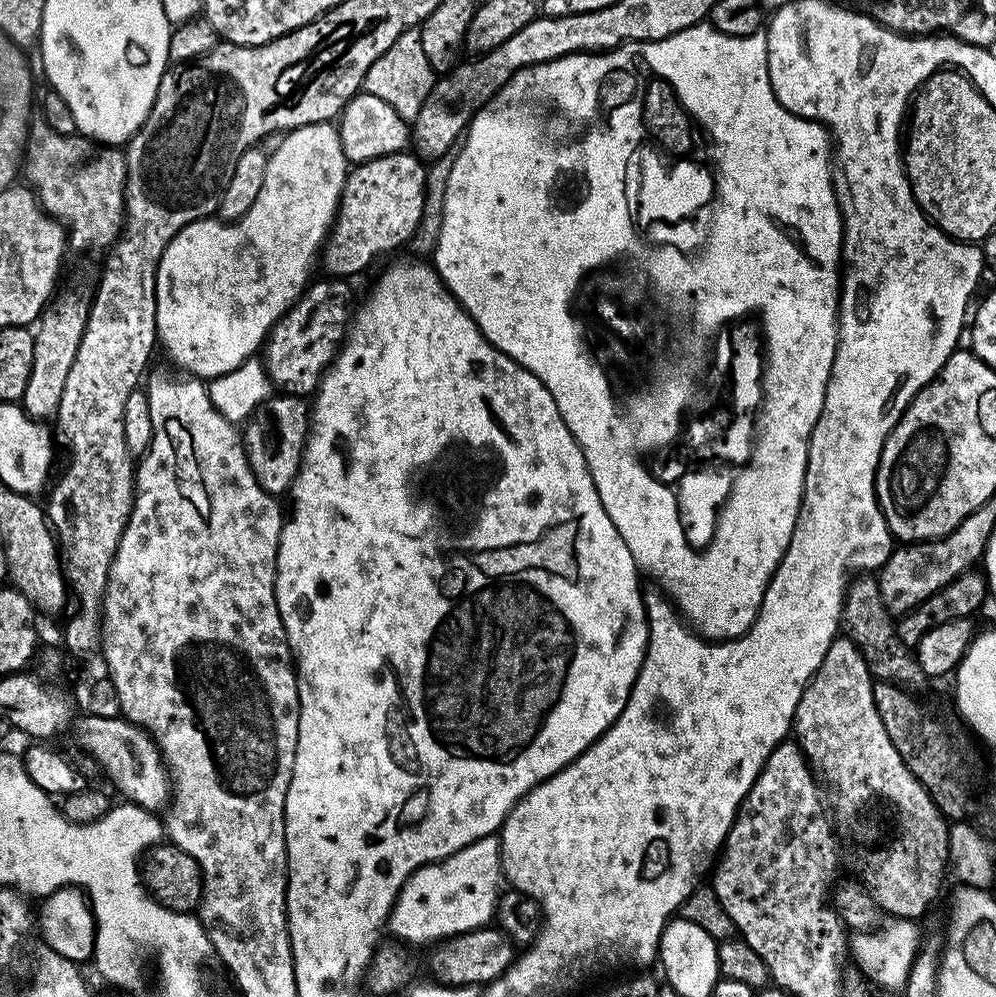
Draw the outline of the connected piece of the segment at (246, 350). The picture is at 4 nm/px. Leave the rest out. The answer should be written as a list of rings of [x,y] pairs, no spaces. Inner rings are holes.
[[[335,123],[307,124],[301,128],[293,128],[283,137],[284,140],[276,149],[271,149],[266,168],[266,182],[262,182],[262,194],[250,206],[250,210],[242,218],[225,222],[219,218],[205,218],[190,222],[180,233],[172,237],[166,246],[162,258],[158,262],[158,274],[156,275],[156,301],[158,302],[158,314],[156,315],[156,335],[161,349],[168,351],[168,356],[180,368],[185,368],[187,375],[199,378],[205,382],[211,382],[217,376],[222,376],[230,370],[245,364],[253,359],[261,351],[262,345],[267,341],[268,333],[272,327],[283,318],[285,312],[291,310],[292,305],[299,300],[305,288],[308,287],[312,276],[312,263],[317,263],[318,253],[323,249],[339,213],[345,184],[350,173],[350,161],[342,150],[340,134]]]

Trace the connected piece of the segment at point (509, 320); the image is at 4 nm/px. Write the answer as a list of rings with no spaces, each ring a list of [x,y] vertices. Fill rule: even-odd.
[[[701,22],[665,40],[625,42],[619,48],[613,48],[611,52],[603,52],[600,55],[563,56],[558,64],[559,67],[572,68],[568,72],[568,84],[564,80],[556,80],[552,84],[553,94],[563,96],[560,100],[562,108],[547,106],[536,94],[505,95],[503,97],[505,100],[497,106],[496,112],[490,113],[489,116],[477,114],[469,123],[466,135],[463,137],[464,145],[461,146],[460,153],[457,154],[456,161],[448,172],[448,185],[444,188],[444,225],[441,226],[440,237],[436,240],[434,267],[440,273],[440,278],[446,287],[452,291],[452,295],[474,318],[474,322],[480,327],[484,337],[498,350],[511,353],[523,368],[531,370],[550,390],[566,426],[572,431],[574,438],[584,451],[584,456],[588,460],[588,469],[594,478],[594,486],[602,498],[602,506],[606,514],[610,514],[610,522],[614,522],[618,534],[622,534],[637,569],[645,573],[646,571],[653,572],[664,583],[663,591],[671,598],[679,615],[699,635],[712,642],[734,640],[738,636],[743,636],[759,616],[761,608],[764,607],[762,590],[772,583],[772,575],[776,573],[776,567],[783,562],[786,550],[790,546],[790,538],[796,533],[796,519],[800,517],[800,505],[804,503],[804,479],[808,473],[808,441],[812,439],[812,431],[825,406],[828,377],[832,375],[832,363],[836,357],[836,341],[840,339],[838,317],[842,283],[844,212],[841,201],[840,204],[836,201],[837,185],[836,188],[832,185],[831,164],[834,164],[834,140],[829,129],[821,121],[796,115],[791,109],[781,106],[768,73],[768,42],[760,34],[727,36],[725,32],[720,32],[711,23]],[[536,265],[540,267],[540,272],[527,272]],[[742,346],[770,348],[771,359],[775,365],[771,373],[766,376],[708,376],[708,372],[712,370],[712,358],[730,358],[728,354],[740,354]],[[664,437],[668,440],[692,440],[696,448],[688,448],[688,452],[684,452],[684,448],[668,448],[672,456],[680,452],[680,460],[640,460],[640,464],[636,464],[635,453],[640,452],[640,448],[656,448],[656,444],[664,444]]]

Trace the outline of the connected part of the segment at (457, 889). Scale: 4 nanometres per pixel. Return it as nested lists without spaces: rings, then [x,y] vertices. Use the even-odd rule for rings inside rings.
[[[495,835],[483,836],[453,856],[419,868],[405,882],[400,897],[392,907],[387,927],[390,932],[392,928],[396,935],[393,937],[397,941],[409,945],[431,945],[433,942],[447,940],[450,936],[470,932],[474,928],[483,928],[493,919],[502,892],[500,884],[502,885],[500,841]]]

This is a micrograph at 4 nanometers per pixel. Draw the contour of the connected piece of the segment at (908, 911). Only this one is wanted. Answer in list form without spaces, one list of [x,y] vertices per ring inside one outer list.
[[[851,638],[833,640],[819,670],[804,687],[796,707],[794,732],[809,764],[823,779],[825,776],[832,787],[832,796],[836,799],[834,816],[839,831],[852,839],[856,856],[860,859],[859,879],[879,901],[883,911],[887,915],[889,912],[889,917],[912,922],[917,919],[915,916],[927,914],[928,907],[939,898],[944,888],[944,871],[948,872],[950,868],[950,824],[926,786],[914,778],[894,742],[890,742],[890,734],[886,734],[886,726],[882,726],[882,718],[876,709],[873,683],[872,672],[855,641]]]

